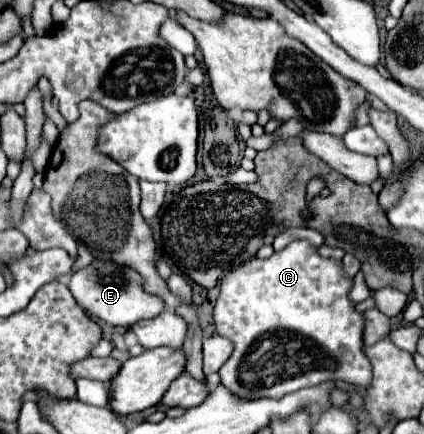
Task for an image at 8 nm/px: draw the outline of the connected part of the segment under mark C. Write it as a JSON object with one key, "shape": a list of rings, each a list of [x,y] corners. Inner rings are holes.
{"shape":[[[293,241],[269,259],[255,257],[229,271],[221,279],[221,293],[213,311],[217,333],[233,341],[233,353],[219,369],[221,385],[241,399],[279,399],[291,391],[333,379],[367,387],[371,383],[371,363],[363,355],[363,315],[347,299],[351,283],[343,275],[341,261],[319,257],[317,249],[307,241]]]}

